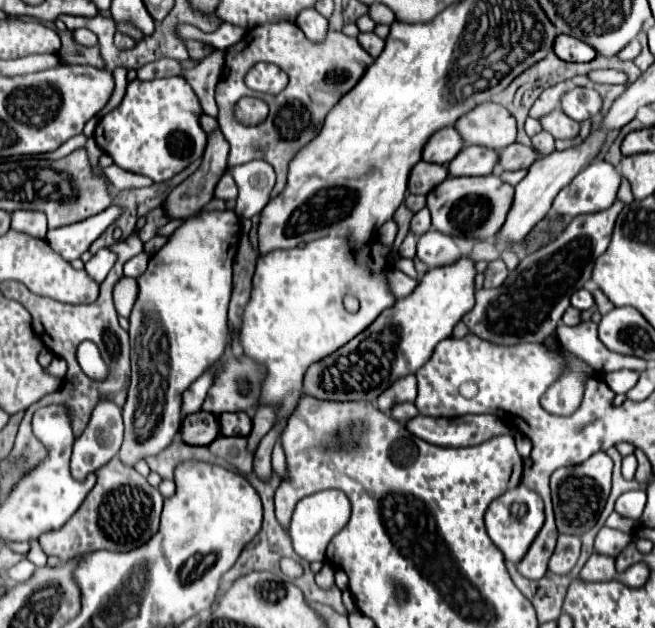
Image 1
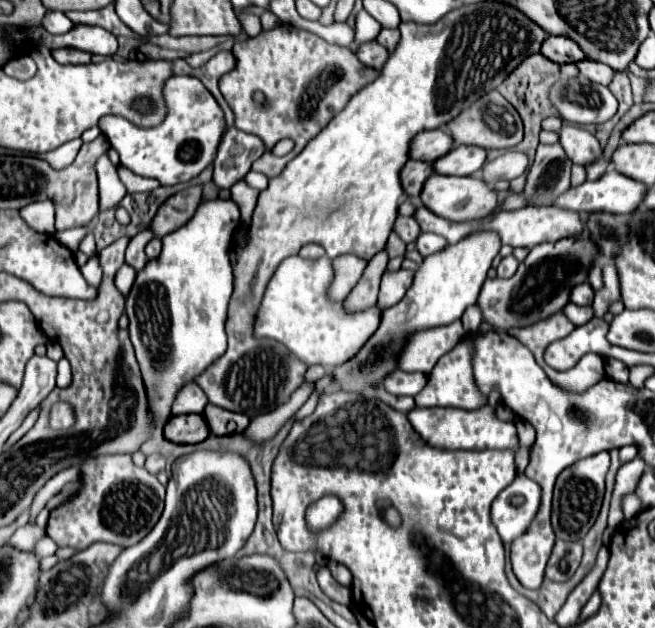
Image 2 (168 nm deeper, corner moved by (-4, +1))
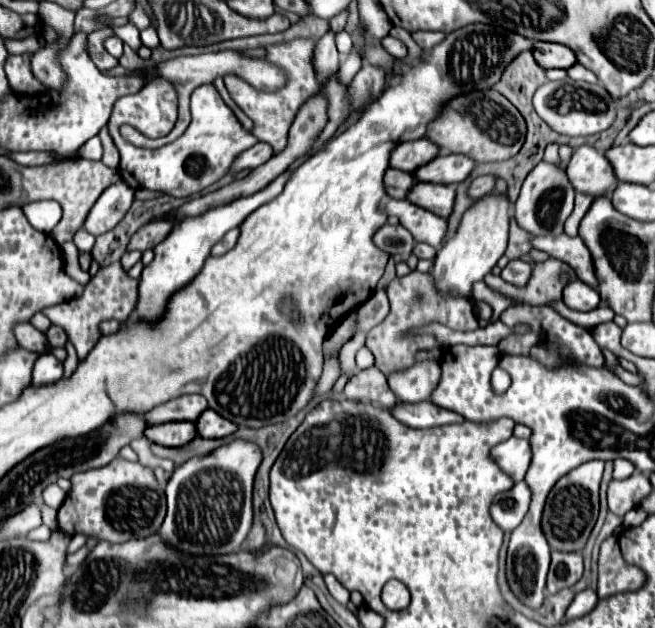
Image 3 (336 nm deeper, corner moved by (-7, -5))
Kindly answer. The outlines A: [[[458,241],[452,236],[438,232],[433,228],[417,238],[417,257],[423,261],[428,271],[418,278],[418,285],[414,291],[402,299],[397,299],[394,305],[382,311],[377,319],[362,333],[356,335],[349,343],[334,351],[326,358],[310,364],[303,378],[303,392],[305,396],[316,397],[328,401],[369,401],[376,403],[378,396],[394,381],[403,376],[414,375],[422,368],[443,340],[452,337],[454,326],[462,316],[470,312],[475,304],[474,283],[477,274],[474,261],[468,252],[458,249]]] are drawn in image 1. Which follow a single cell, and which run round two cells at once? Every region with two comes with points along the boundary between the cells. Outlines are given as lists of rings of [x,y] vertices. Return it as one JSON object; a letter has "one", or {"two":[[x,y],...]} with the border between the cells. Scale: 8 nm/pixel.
{"A":{"two":[[464,252],[458,260],[448,266],[428,269]]}}

